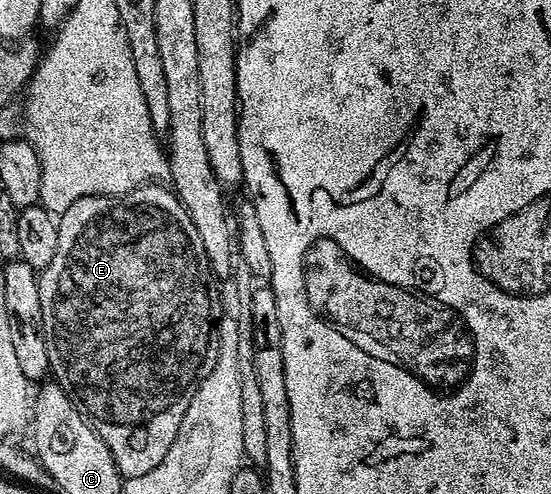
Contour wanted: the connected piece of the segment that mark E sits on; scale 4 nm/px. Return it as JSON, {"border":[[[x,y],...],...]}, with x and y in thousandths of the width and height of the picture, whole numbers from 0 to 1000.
{"border":[[[263,370],[220,399],[151,399],[122,409],[114,423],[116,433],[105,439],[105,508],[98,508],[91,540],[71,555],[76,654],[91,719],[91,755],[100,777],[123,794],[125,808],[158,844],[167,870],[185,887],[192,905],[200,905],[200,921],[207,921],[220,968],[256,966],[265,962],[265,953],[279,953],[279,945],[301,929],[301,913],[309,913],[309,897],[316,897],[323,864],[330,864],[330,840],[338,840],[338,824],[345,824],[352,791],[363,781],[363,769],[388,751],[388,735],[396,727],[394,644],[388,634],[385,642],[388,593],[377,587],[381,547],[359,484],[359,460],[352,460],[327,401],[298,370]]]}

